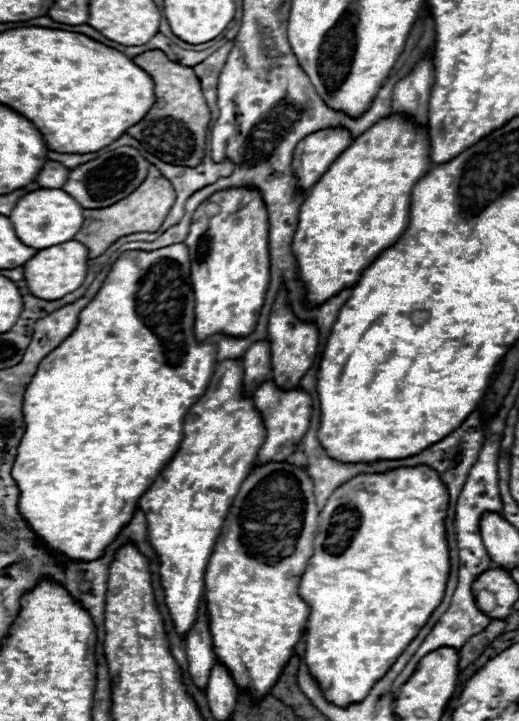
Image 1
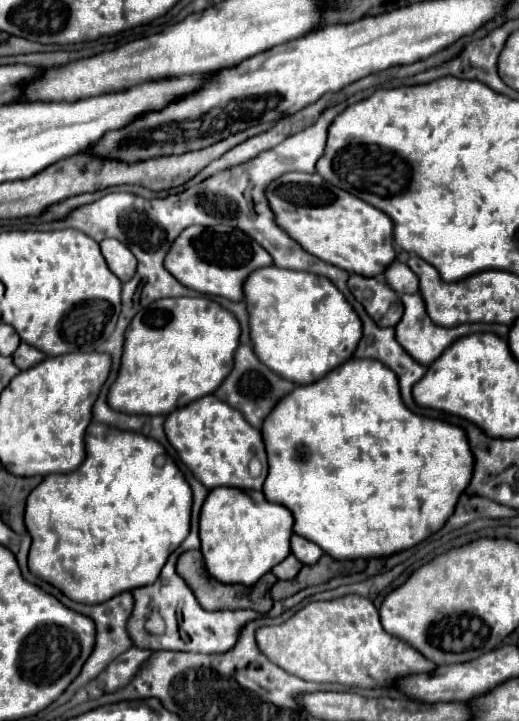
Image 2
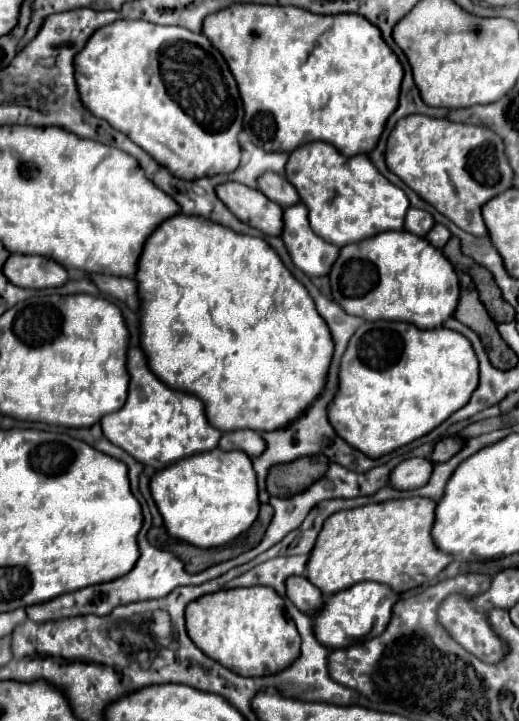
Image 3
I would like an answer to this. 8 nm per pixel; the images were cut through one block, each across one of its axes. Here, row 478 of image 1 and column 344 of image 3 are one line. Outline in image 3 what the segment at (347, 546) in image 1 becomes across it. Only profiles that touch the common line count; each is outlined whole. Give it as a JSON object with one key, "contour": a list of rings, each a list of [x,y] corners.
{"contour":[[[364,322],[350,338],[340,360],[338,392],[328,404],[328,420],[340,438],[368,458],[380,458],[442,424],[462,408],[478,386],[478,360],[472,344],[454,330],[420,330],[408,322]]]}

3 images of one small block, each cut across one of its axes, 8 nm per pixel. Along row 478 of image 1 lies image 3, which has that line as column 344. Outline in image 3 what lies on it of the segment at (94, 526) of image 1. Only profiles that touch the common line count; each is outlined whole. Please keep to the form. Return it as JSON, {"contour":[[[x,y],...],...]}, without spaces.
{"contour":[[[234,4],[228,6],[224,10],[212,12],[204,18],[202,22],[202,34],[212,42],[212,46],[216,46],[216,50],[220,50],[224,54],[224,60],[228,62],[232,76],[238,80],[240,86],[240,96],[244,102],[244,134],[250,142],[254,142],[256,146],[268,150],[268,152],[292,152],[296,150],[300,144],[304,142],[312,142],[312,140],[324,140],[334,144],[344,156],[356,156],[356,154],[368,154],[382,130],[384,124],[388,120],[388,116],[396,110],[398,106],[398,94],[400,94],[400,82],[404,76],[402,64],[398,60],[398,56],[388,48],[388,44],[382,40],[380,30],[376,26],[372,26],[368,20],[364,20],[362,16],[356,14],[336,14],[336,16],[318,16],[312,14],[308,10],[300,10],[296,6],[270,6],[270,4]]]}

